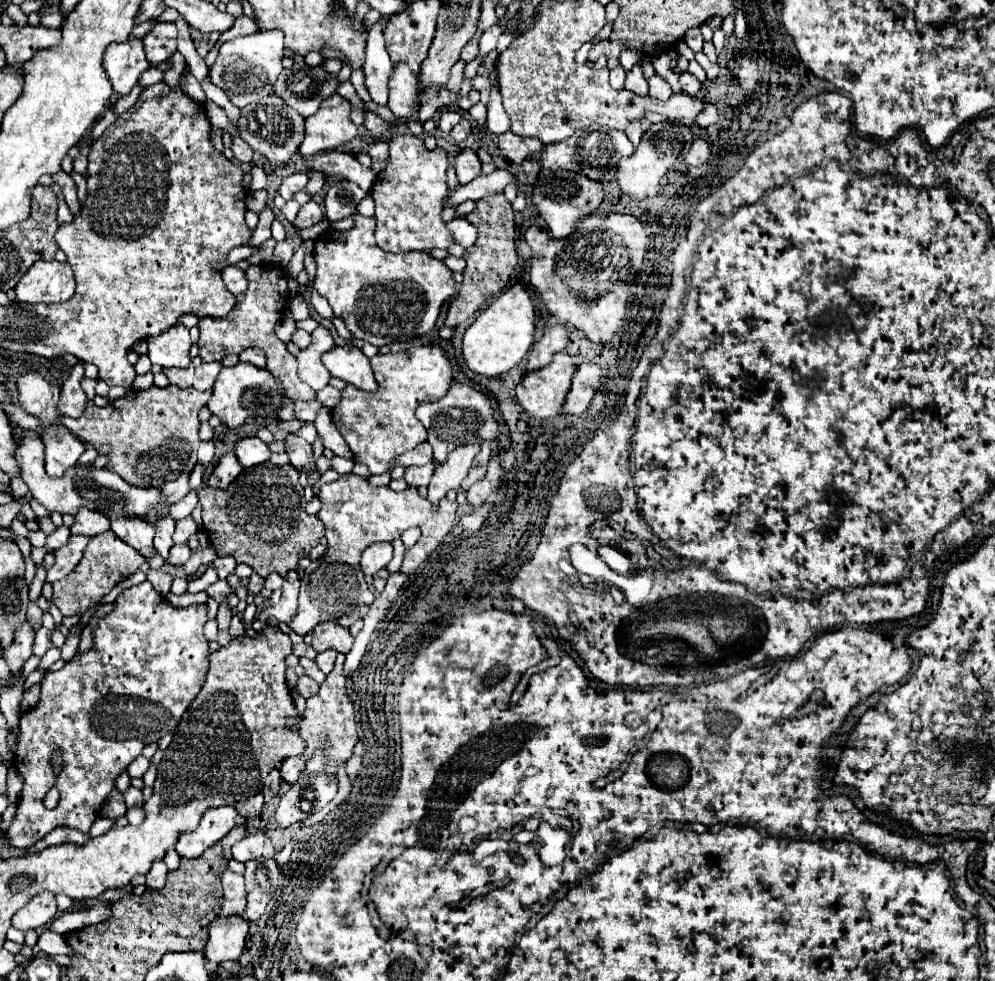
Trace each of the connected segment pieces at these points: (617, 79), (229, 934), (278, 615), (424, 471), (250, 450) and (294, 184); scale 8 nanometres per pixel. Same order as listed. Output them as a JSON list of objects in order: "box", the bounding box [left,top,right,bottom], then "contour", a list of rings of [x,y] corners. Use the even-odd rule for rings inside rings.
[{"box":[610,66,626,90],"contour":[[[616,66],[614,70],[610,70],[610,86],[612,86],[614,90],[624,88],[624,76],[626,76],[626,72],[624,72],[622,66]]]},{"box":[204,916,248,964],"contour":[[[216,916],[208,928],[208,942],[204,958],[214,964],[224,960],[238,960],[244,952],[244,940],[248,934],[248,922],[240,916]]]},{"box":[270,570,300,624],"contour":[[[292,570],[284,576],[280,602],[274,608],[270,608],[272,618],[276,618],[278,622],[286,622],[286,624],[294,618],[296,608],[298,608],[298,588],[300,588],[300,580],[298,580],[298,574]]]},{"box":[404,464,434,486],"contour":[[[424,464],[424,466],[410,466],[404,474],[404,480],[408,486],[428,486],[430,478],[432,478],[432,472],[434,472],[434,464]]]},{"box":[234,436,272,468],"contour":[[[248,436],[248,438],[238,440],[234,452],[236,452],[238,462],[244,468],[250,468],[250,466],[256,466],[256,464],[264,464],[270,458],[270,454],[272,454],[268,450],[268,446],[256,436]]]},{"box":[278,174,308,200],"contour":[[[290,174],[282,180],[280,188],[278,188],[278,194],[284,198],[284,200],[290,200],[296,192],[300,192],[302,188],[306,188],[308,184],[308,174]]]}]

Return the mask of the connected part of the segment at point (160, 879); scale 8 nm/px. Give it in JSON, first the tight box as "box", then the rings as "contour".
{"box":[146,860,168,888],"contour":[[[156,860],[156,864],[152,864],[150,872],[146,874],[146,886],[148,888],[162,888],[166,884],[166,874],[168,874],[168,868],[162,860]]]}

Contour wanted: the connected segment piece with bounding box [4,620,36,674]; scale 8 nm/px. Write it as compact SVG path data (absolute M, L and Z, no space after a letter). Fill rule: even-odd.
M24 620L24 624L20 628L16 628L12 644L4 650L4 658L6 658L12 674L18 672L24 666L24 662L32 656L34 634L36 634L36 630L32 628L32 624L28 624L28 620Z

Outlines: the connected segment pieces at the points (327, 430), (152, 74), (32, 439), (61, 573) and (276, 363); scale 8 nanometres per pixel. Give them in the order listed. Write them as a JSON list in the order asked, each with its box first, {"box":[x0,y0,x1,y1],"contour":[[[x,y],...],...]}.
[{"box":[316,414,352,458],"contour":[[[318,414],[316,420],[316,430],[318,430],[318,438],[322,440],[324,448],[332,450],[336,456],[342,456],[342,458],[352,458],[352,452],[348,448],[348,444],[344,442],[342,434],[338,432],[338,428],[334,426],[330,414]]]},{"box":[138,67,164,87],"contour":[[[150,67],[146,70],[140,77],[138,83],[141,87],[153,85],[155,83],[161,82],[164,79],[164,72],[160,71],[156,67]]]},{"box":[16,430,198,522],"contour":[[[24,430],[22,444],[16,448],[16,460],[22,468],[22,480],[28,484],[30,494],[48,510],[48,512],[60,512],[60,514],[76,514],[80,508],[90,508],[100,514],[104,514],[108,520],[116,520],[118,516],[138,516],[142,520],[148,520],[150,514],[156,512],[158,518],[172,516],[174,522],[190,516],[194,506],[198,504],[196,492],[190,492],[180,502],[166,504],[162,500],[160,488],[140,488],[124,482],[116,472],[108,468],[98,468],[94,472],[88,472],[86,468],[80,468],[80,474],[75,474],[74,468],[68,469],[61,478],[50,478],[44,470],[44,444],[40,436],[32,430]]]},{"box":[46,536,90,584],"contour":[[[72,536],[66,546],[58,548],[54,552],[54,566],[46,574],[46,582],[52,584],[56,580],[66,578],[74,570],[74,566],[80,562],[82,552],[84,552],[88,542],[90,542],[88,536]]]},{"box":[200,266,316,400],"contour":[[[248,266],[246,270],[248,278],[248,290],[240,296],[236,296],[236,306],[228,316],[216,320],[216,318],[200,318],[200,356],[204,362],[222,360],[228,354],[240,354],[246,348],[262,348],[266,354],[266,370],[276,376],[282,384],[284,394],[292,400],[314,400],[316,392],[308,388],[308,384],[300,382],[296,374],[296,358],[286,350],[286,344],[276,338],[274,324],[282,318],[286,310],[288,290],[286,290],[286,274],[278,266]]]}]

